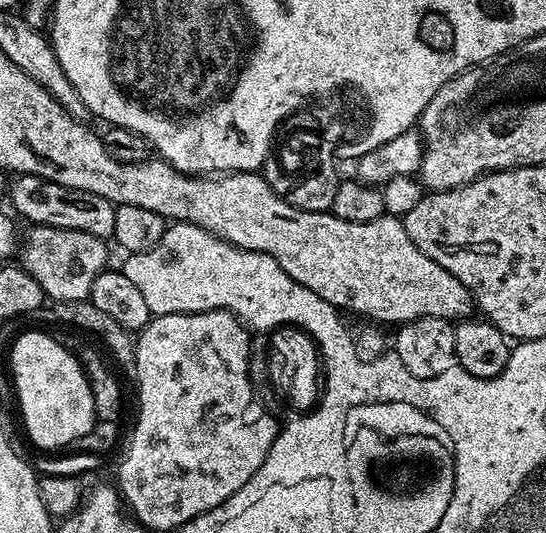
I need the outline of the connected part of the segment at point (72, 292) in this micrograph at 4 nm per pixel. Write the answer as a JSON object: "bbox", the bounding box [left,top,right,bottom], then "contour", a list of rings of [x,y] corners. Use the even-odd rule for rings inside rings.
{"bbox":[19,224,109,302],"contour":[[[34,224],[28,230],[30,232],[23,236],[19,264],[27,274],[31,274],[31,278],[35,278],[35,282],[39,282],[46,297],[53,302],[89,300],[89,291],[95,278],[99,278],[108,265],[105,264],[109,260],[106,241],[83,230],[67,230],[42,224]]]}

